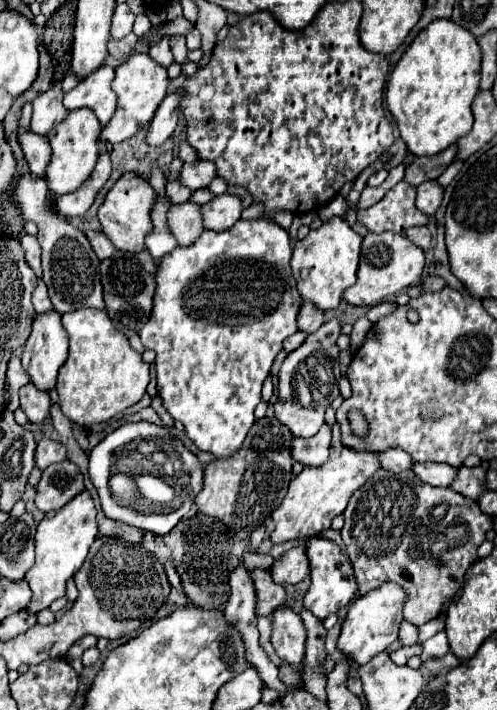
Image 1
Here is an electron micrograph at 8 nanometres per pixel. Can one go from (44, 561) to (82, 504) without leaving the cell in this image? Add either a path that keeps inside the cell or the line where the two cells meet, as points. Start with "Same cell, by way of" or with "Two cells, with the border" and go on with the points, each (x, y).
Same cell, by way of (69, 541)

